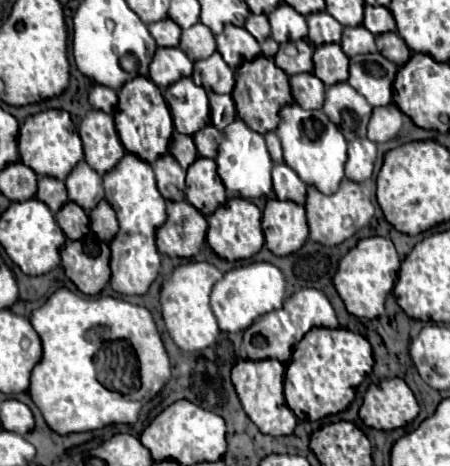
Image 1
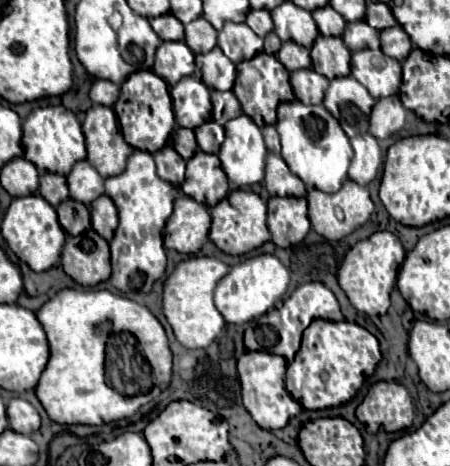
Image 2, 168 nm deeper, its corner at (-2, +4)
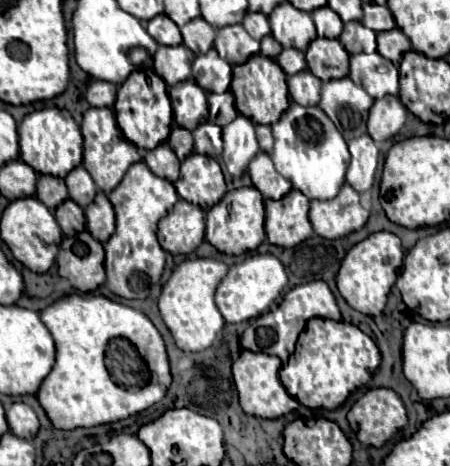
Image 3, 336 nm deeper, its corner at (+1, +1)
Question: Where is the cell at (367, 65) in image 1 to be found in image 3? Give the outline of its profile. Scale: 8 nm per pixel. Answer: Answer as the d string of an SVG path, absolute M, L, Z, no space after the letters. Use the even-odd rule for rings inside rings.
M356 53L350 57L350 75L356 85L362 85L374 99L398 95L398 69L392 61L378 53Z

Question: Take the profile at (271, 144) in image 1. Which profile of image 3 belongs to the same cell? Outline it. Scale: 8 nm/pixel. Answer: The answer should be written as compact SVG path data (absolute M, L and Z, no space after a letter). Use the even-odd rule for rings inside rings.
M256 125L256 137L258 137L260 149L270 153L272 145L274 145L274 137L272 137L272 131L270 131L270 125Z

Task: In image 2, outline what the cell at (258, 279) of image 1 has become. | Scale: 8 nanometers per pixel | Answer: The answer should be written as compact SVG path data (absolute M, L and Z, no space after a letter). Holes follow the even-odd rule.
M259 254L233 266L223 280L219 280L215 288L215 306L229 324L245 324L253 318L263 316L267 310L275 306L277 300L283 298L289 286L287 268L273 254Z

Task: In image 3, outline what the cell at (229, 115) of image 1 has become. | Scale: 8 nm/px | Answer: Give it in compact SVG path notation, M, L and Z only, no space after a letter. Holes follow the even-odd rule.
M230 91L222 95L208 95L208 107L210 107L210 123L216 123L220 127L228 125L232 119L238 117L238 111L234 107L234 97Z

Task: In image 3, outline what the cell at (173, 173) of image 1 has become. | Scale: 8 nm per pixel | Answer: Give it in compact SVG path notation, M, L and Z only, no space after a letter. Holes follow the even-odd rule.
M162 143L160 147L146 151L144 161L150 167L150 171L162 179L176 181L180 175L180 159L176 159L176 153L168 147L168 143Z

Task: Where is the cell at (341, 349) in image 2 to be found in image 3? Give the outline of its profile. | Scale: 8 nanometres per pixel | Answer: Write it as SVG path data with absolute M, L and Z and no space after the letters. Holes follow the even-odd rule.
M310 319L308 327L300 333L300 339L296 343L296 351L290 355L290 361L282 367L280 379L288 393L298 399L302 405L310 409L336 409L340 407L346 397L356 391L360 385L368 383L374 375L374 371L380 365L380 351L376 343L362 333L358 327L344 323L344 321L328 321L328 319Z

